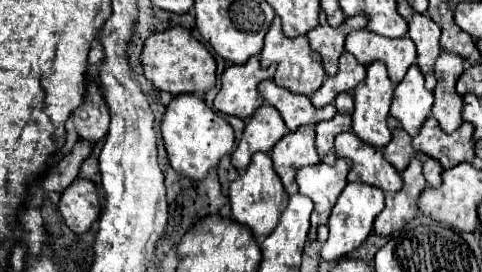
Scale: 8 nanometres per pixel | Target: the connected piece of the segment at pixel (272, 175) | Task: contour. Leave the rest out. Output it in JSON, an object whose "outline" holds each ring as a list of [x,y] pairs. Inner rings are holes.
{"outline":[[[256,153],[248,165],[248,169],[230,183],[230,203],[232,203],[232,219],[240,225],[246,225],[254,235],[268,235],[278,225],[282,211],[288,205],[288,193],[282,187],[278,173],[272,167],[272,159],[268,153]]]}

